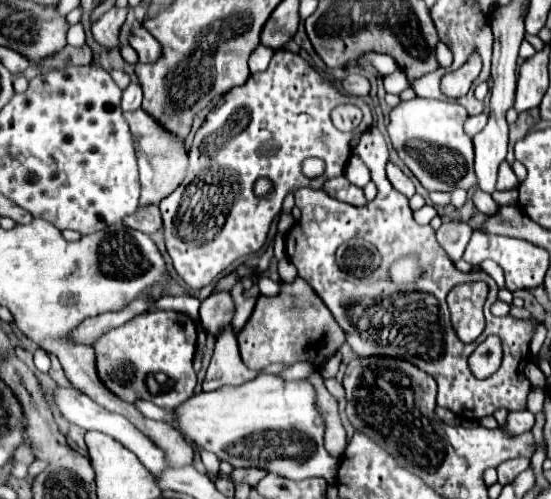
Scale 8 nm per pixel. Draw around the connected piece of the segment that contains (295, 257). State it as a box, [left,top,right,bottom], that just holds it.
[285,126,535,418]

